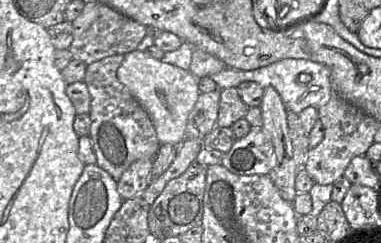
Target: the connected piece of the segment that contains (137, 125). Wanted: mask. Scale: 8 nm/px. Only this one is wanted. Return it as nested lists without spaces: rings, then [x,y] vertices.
[[[113,55],[87,65],[84,82],[91,96],[89,137],[97,157],[97,165],[116,181],[135,161],[155,158],[161,143],[149,114],[117,77],[125,55]]]

